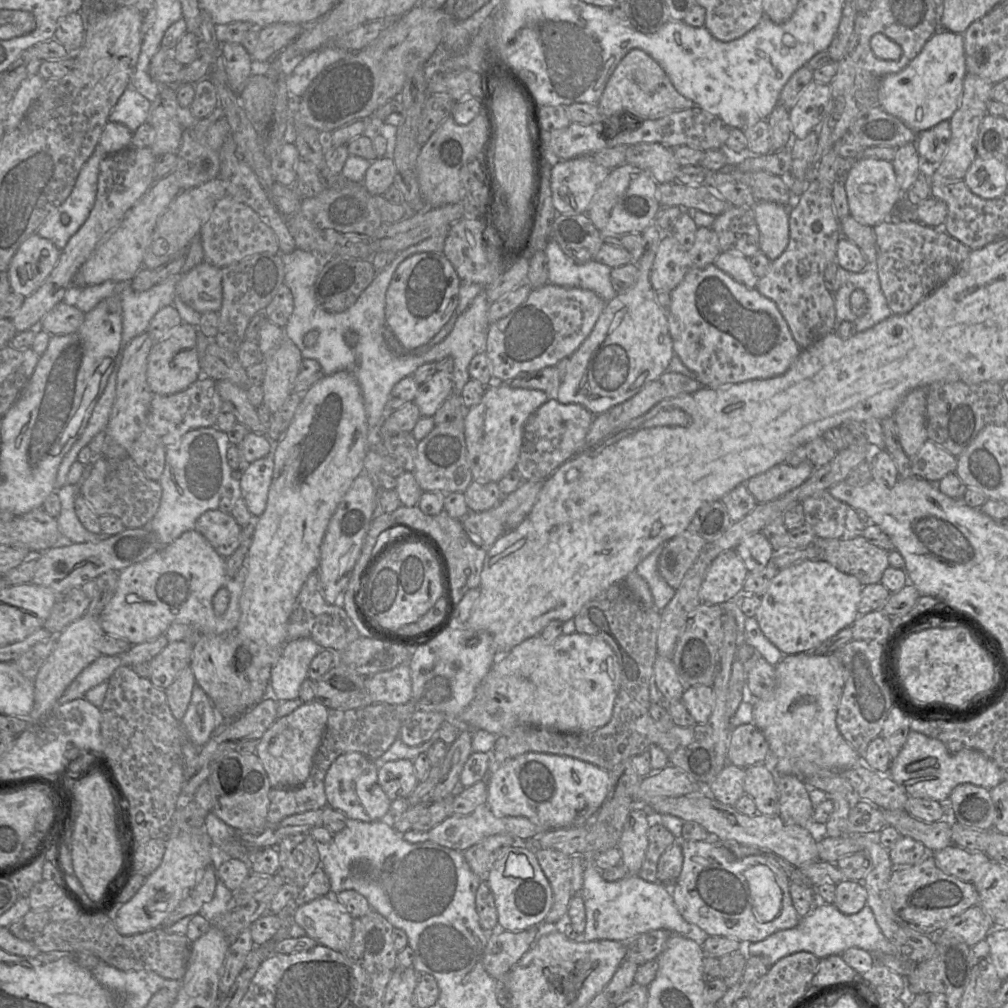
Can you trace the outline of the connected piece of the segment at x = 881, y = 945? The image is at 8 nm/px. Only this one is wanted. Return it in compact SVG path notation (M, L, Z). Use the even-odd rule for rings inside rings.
M817 903L806 916L801 918L797 926L779 930L758 942L741 943L742 947L735 952L746 953L748 956L766 956L770 959L770 965L799 951L810 952L821 959L830 955L841 955L852 947L869 952L902 956L898 949L883 935L872 909L867 904L858 913L846 915L840 912L834 904Z

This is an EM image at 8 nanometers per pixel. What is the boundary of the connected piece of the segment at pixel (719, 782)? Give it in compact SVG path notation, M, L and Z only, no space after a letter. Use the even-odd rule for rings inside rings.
M728 764L711 783L705 786L705 790L715 800L734 806L745 794L745 775L746 769Z

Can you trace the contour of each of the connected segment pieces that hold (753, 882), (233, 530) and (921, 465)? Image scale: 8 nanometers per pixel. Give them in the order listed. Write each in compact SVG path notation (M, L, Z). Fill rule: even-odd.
M761 864L745 870L744 875L750 886L759 921L772 921L781 910L783 896L775 874L769 866Z
M205 511L195 523L194 530L202 534L223 558L232 555L240 545L242 527L230 513Z
M927 439L919 451L909 457L915 476L938 483L949 473L956 473L957 457Z

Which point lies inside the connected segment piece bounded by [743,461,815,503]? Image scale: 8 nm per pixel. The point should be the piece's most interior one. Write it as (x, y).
(781, 478)

